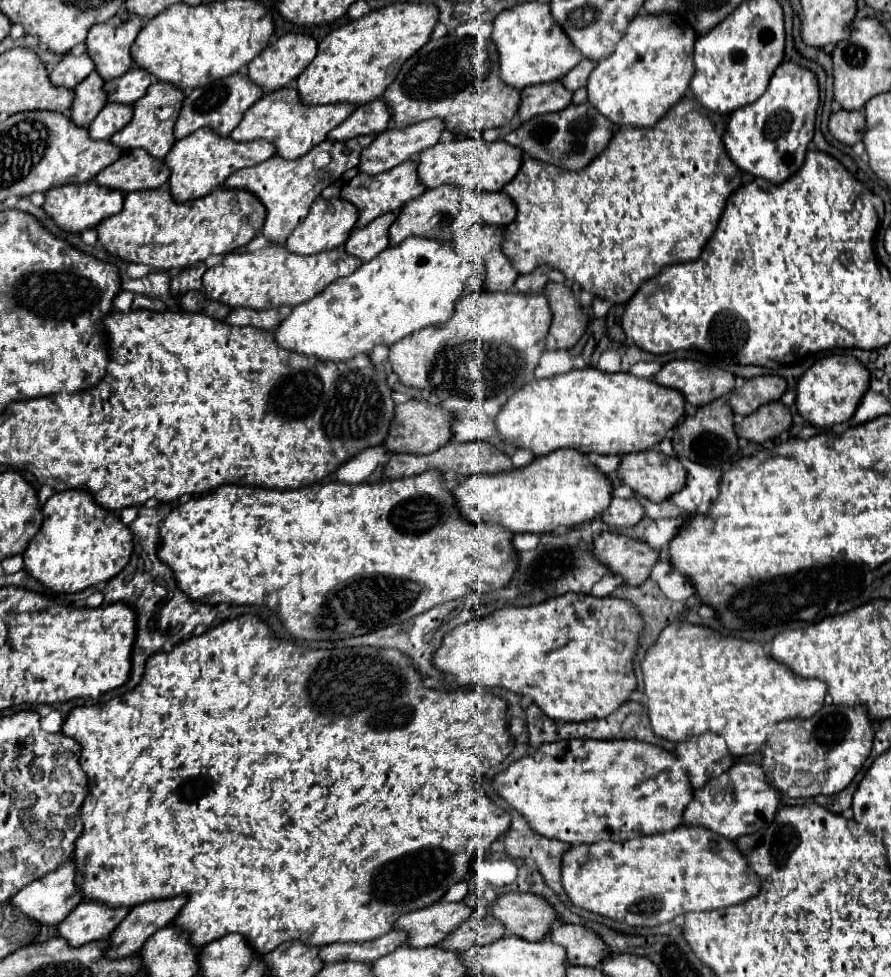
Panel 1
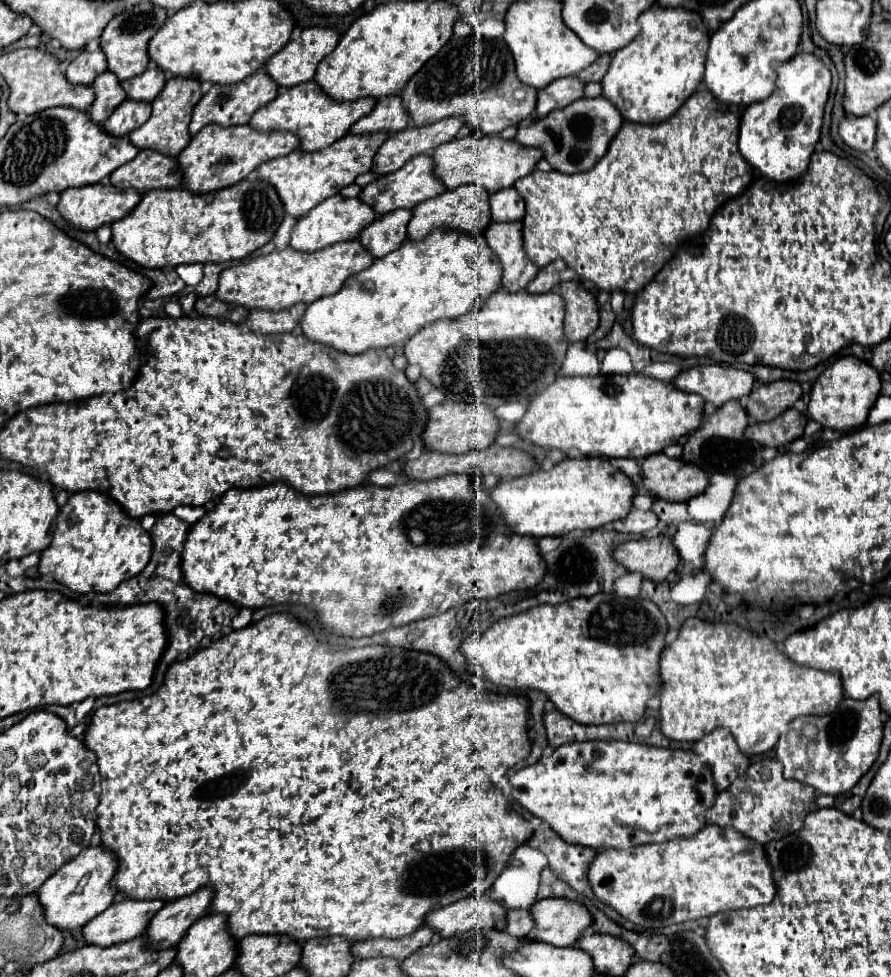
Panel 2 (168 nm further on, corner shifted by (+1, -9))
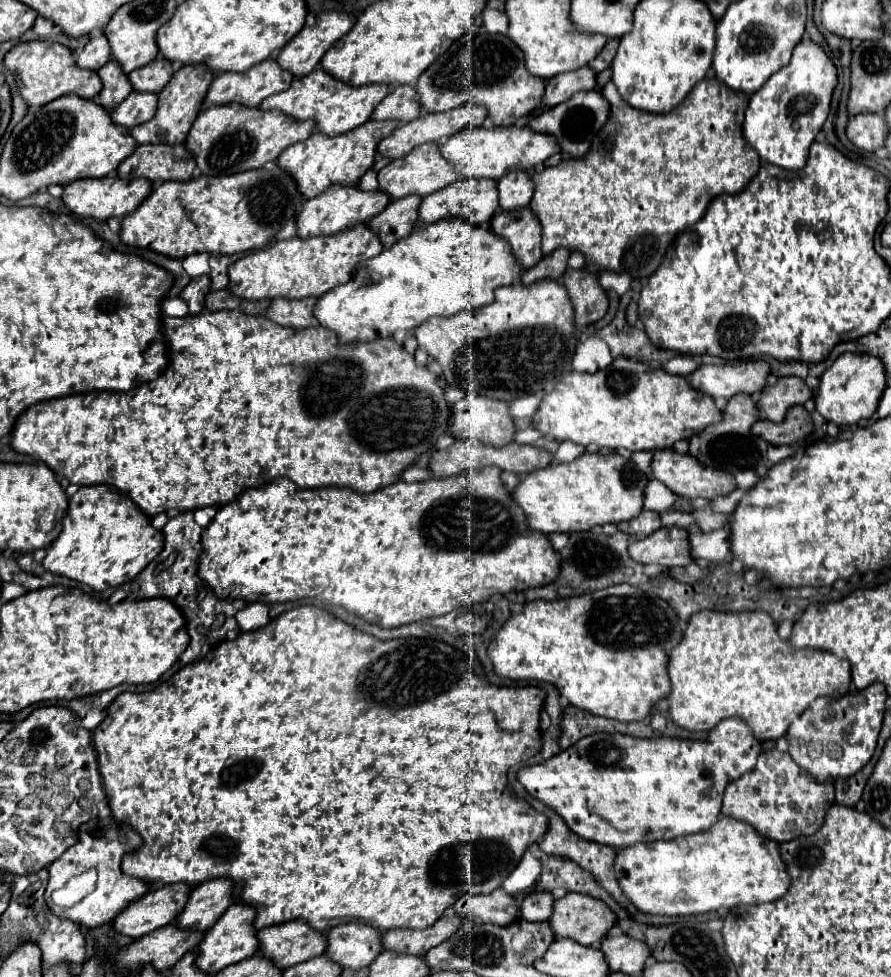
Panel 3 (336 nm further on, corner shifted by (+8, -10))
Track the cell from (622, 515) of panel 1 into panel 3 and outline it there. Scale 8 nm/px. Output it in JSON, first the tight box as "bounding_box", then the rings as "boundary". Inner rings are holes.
{"bounding_box":[626,511,662,535],"boundary":[[[642,511],[638,517],[630,519],[626,523],[626,533],[630,535],[650,535],[654,531],[658,531],[662,527],[660,523],[660,513],[654,513],[654,511]]]}

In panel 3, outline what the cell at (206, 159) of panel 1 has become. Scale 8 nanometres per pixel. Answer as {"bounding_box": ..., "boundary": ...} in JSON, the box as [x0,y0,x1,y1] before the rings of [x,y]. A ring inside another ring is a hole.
{"bounding_box":[186,103,312,175],"boundary":[[[230,103],[210,107],[196,117],[186,139],[186,149],[192,153],[202,175],[234,175],[264,167],[266,163],[274,161],[286,147],[312,135],[312,131],[312,121],[294,121],[276,111],[260,111]]]}

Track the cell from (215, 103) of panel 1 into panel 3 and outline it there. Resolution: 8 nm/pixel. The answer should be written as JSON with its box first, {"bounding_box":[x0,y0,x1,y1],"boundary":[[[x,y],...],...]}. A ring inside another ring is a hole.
{"bounding_box":[200,59,294,111],"boundary":[[[266,59],[264,63],[254,65],[252,69],[244,71],[244,73],[220,73],[214,77],[214,81],[212,81],[202,105],[200,105],[200,111],[208,109],[212,105],[228,105],[228,103],[238,103],[244,107],[258,107],[262,99],[288,89],[292,79],[294,77],[290,73],[286,73],[284,69],[280,69],[274,59]]]}

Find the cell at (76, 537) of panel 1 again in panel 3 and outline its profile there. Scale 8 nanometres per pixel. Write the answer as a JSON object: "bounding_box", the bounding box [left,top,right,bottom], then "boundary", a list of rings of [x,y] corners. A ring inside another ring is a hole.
{"bounding_box":[42,485,162,591],"boundary":[[[90,485],[80,487],[70,497],[62,531],[48,547],[42,567],[96,591],[106,591],[136,577],[148,561],[162,551],[162,545],[162,531],[154,529],[150,517],[144,515],[128,497],[108,485]]]}

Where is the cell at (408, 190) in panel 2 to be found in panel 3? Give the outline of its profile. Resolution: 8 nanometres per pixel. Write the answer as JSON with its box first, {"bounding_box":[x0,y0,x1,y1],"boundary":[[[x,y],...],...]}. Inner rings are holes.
{"bounding_box":[378,143,458,201],"boundary":[[[424,143],[424,145],[418,145],[416,149],[412,149],[406,157],[390,161],[390,165],[386,165],[378,173],[378,183],[380,183],[378,191],[386,193],[390,197],[390,201],[396,201],[396,199],[402,199],[402,197],[408,197],[408,195],[426,197],[434,191],[444,189],[446,185],[454,183],[456,179],[458,179],[456,171],[452,169],[452,165],[448,161],[442,159],[438,145],[436,143]]]}

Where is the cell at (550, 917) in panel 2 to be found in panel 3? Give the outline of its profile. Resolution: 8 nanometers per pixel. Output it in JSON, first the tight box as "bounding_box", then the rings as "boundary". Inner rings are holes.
{"bounding_box":[548,893,616,947],"boundary":[[[566,893],[554,901],[548,923],[556,939],[572,939],[580,945],[598,947],[602,937],[616,923],[616,915],[598,899]]]}

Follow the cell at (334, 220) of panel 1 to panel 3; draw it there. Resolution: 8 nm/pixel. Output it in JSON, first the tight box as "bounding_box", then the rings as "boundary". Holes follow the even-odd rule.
{"bounding_box":[296,185,390,239],"boundary":[[[334,185],[328,191],[324,191],[320,197],[304,201],[302,211],[296,217],[296,237],[300,239],[308,239],[308,237],[318,237],[318,235],[336,235],[344,229],[350,229],[354,225],[360,223],[368,223],[372,217],[376,217],[386,205],[390,203],[390,199],[380,193],[380,191],[358,191],[356,187],[342,187],[342,185]]]}

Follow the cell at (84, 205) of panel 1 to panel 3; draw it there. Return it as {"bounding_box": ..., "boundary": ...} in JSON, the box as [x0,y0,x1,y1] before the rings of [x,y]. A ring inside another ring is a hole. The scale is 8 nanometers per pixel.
{"bounding_box":[62,177,152,221],"boundary":[[[104,177],[104,179],[78,179],[64,187],[62,203],[68,207],[74,215],[90,217],[98,221],[106,221],[110,217],[124,217],[132,213],[148,195],[150,195],[152,183],[148,179],[132,179],[124,181],[118,177]]]}

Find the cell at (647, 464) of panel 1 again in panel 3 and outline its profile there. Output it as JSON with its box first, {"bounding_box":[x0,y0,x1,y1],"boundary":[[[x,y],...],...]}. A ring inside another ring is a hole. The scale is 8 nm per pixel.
{"bounding_box":[650,449,736,499],"boundary":[[[672,449],[656,451],[650,467],[652,467],[652,477],[662,481],[674,495],[678,495],[682,499],[712,499],[718,495],[728,495],[732,489],[736,489],[734,477],[730,473],[704,467],[692,455],[680,455]]]}

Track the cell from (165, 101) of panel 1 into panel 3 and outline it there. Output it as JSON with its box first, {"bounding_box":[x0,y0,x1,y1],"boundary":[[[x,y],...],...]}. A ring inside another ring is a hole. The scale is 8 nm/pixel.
{"bounding_box":[130,65,212,145],"boundary":[[[184,65],[182,69],[178,69],[172,79],[168,81],[168,85],[162,89],[162,93],[158,95],[158,111],[156,115],[130,129],[130,135],[138,141],[138,143],[166,143],[166,145],[182,145],[186,141],[186,135],[198,115],[198,107],[200,101],[204,99],[208,85],[212,81],[212,71],[206,69],[204,65]]]}

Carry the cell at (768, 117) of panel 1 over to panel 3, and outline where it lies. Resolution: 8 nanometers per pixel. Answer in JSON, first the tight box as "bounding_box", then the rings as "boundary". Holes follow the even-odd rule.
{"bounding_box":[742,39,836,171],"boundary":[[[804,39],[796,45],[790,63],[776,71],[760,89],[750,97],[742,135],[756,149],[762,161],[772,163],[784,171],[800,171],[806,165],[808,149],[822,129],[836,87],[836,67],[822,51],[820,45]]]}

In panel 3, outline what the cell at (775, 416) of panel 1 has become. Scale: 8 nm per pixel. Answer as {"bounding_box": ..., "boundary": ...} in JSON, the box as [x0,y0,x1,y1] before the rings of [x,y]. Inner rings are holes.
{"bounding_box":[752,405,812,445],"boundary":[[[802,405],[788,409],[786,419],[782,423],[772,423],[772,421],[760,419],[752,425],[752,435],[762,437],[770,445],[798,443],[800,439],[808,437],[810,431],[812,431],[812,419],[810,419],[810,413]]]}

